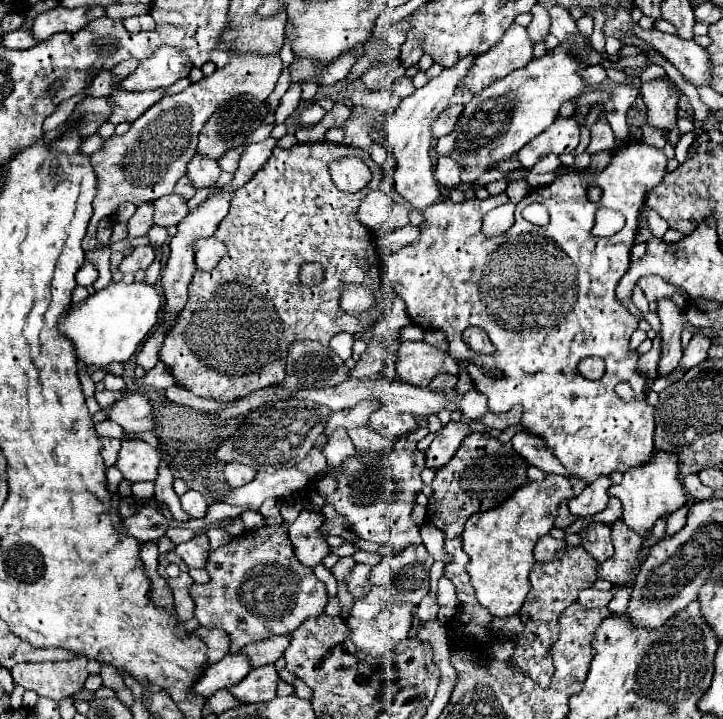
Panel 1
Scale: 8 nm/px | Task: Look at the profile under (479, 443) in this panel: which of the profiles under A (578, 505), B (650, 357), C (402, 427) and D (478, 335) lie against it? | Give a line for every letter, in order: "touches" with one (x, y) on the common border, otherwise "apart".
A: apart
B: apart
C: apart
D: apart

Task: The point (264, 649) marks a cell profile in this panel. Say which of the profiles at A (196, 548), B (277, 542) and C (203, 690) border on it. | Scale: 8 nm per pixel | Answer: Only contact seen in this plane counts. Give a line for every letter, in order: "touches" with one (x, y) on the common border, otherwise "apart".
A: apart
B: touches (265, 638)
C: touches (249, 658)

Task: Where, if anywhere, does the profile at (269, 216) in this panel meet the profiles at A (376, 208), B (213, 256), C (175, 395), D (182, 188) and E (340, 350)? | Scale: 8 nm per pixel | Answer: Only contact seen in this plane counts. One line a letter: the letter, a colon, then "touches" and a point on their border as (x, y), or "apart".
A: touches (359, 206)
B: touches (221, 258)
C: touches (199, 395)
D: apart
E: touches (339, 332)

